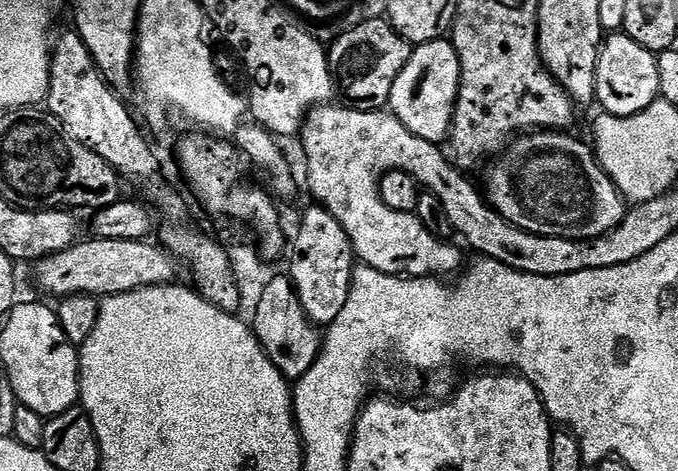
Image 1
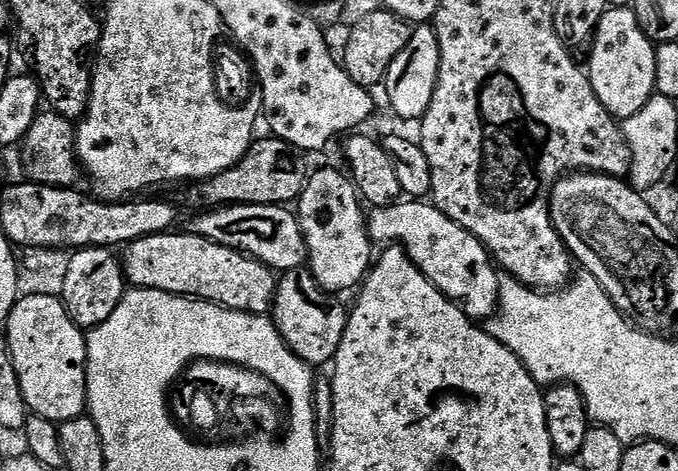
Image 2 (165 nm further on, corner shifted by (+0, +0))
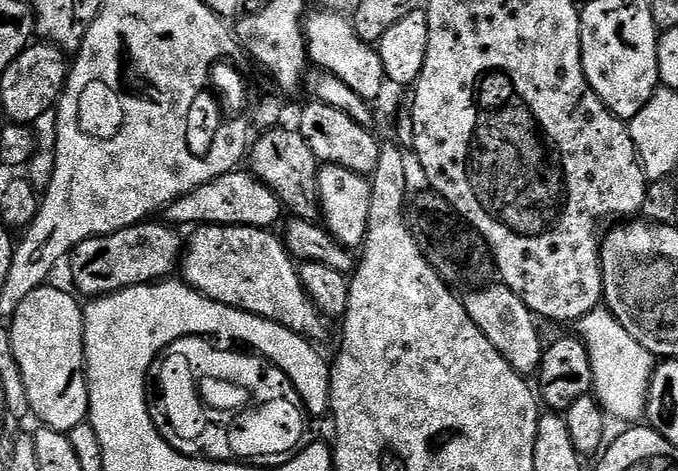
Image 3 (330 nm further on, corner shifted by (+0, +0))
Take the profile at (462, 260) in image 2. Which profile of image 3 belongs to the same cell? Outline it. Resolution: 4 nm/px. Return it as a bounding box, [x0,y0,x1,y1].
[463,282,545,378]

